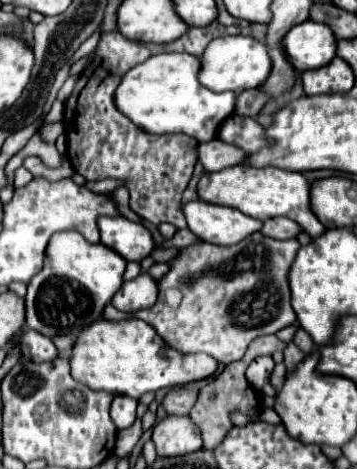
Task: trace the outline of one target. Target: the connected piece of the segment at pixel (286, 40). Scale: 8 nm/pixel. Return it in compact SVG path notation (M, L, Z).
M310 19L294 25L282 37L282 45L288 61L300 73L328 65L336 57L336 37L330 27Z

